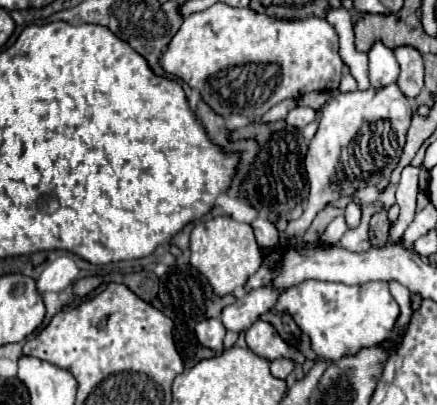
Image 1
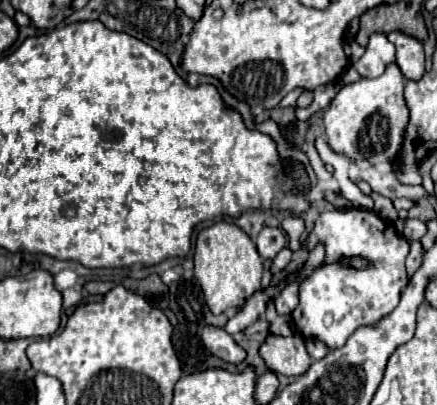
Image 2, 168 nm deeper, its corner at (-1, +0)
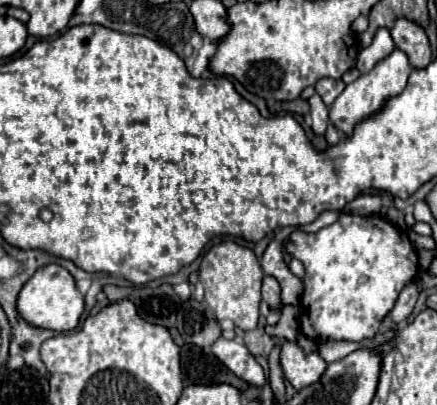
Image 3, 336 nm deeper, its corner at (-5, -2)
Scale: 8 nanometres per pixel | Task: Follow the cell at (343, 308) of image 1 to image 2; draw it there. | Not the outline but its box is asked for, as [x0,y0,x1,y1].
[293,208,409,350]

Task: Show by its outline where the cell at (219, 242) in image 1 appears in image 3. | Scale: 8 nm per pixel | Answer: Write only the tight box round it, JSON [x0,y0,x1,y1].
[199,240,263,330]

